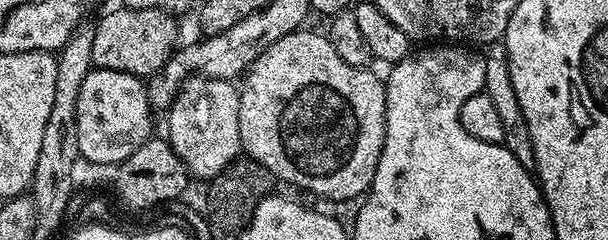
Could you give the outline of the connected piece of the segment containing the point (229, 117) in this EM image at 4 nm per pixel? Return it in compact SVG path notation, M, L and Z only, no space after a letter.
M194 77L183 83L182 90L174 96L174 103L165 116L166 127L170 130L168 142L173 151L184 161L186 170L195 180L211 180L221 175L239 158L242 151L240 141L240 91L229 79L207 79Z

